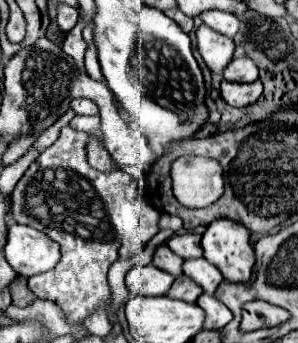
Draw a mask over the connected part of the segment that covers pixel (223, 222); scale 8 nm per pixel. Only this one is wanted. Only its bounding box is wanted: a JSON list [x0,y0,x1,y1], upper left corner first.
[203,218,255,282]

